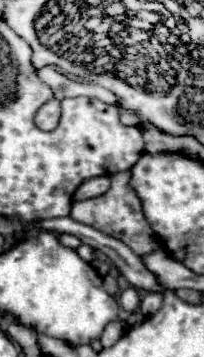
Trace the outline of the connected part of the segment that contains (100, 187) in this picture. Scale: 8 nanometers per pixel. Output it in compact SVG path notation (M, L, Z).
M104 175L104 177L94 177L94 179L88 179L84 181L76 193L72 195L72 201L84 201L84 199L92 199L92 197L98 197L102 193L106 193L110 187L110 179Z

